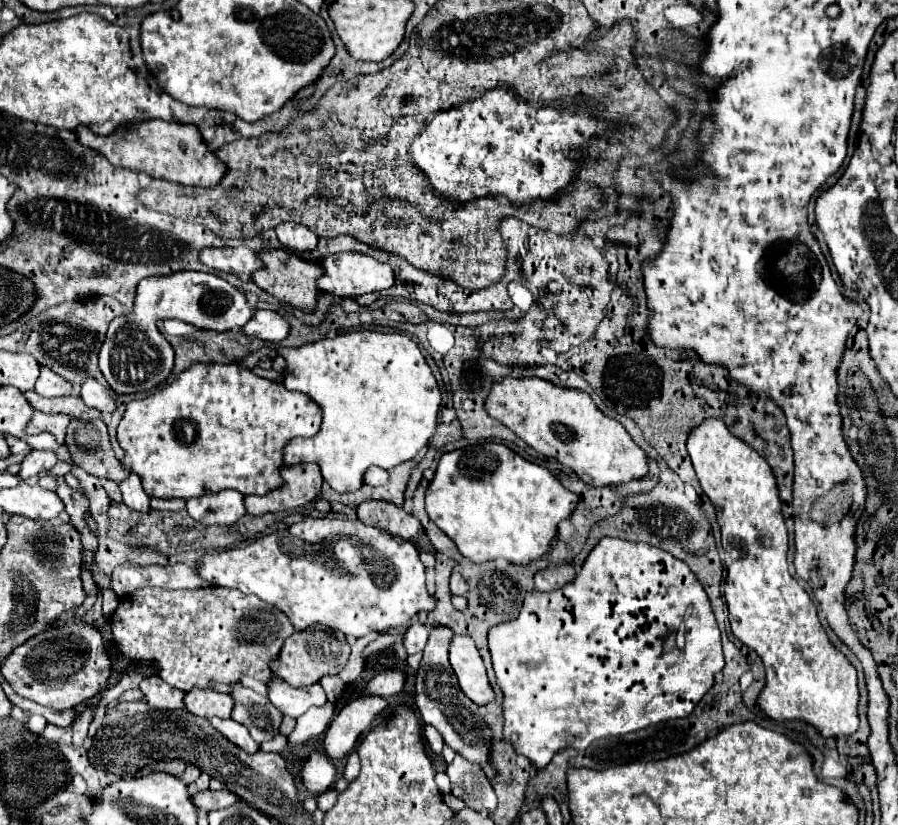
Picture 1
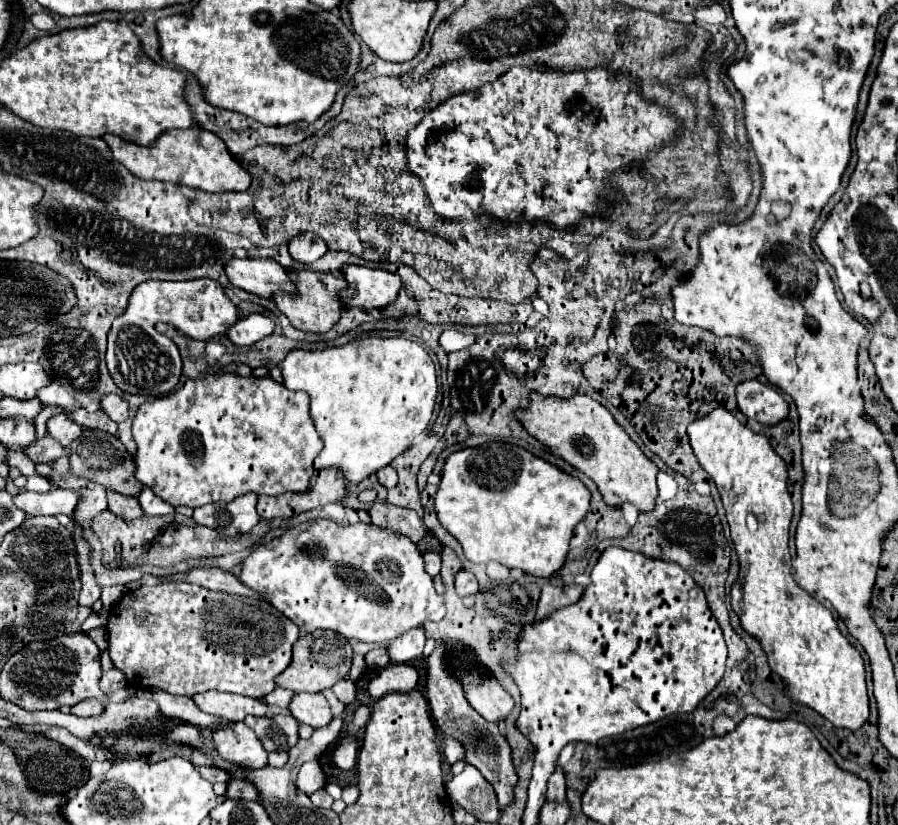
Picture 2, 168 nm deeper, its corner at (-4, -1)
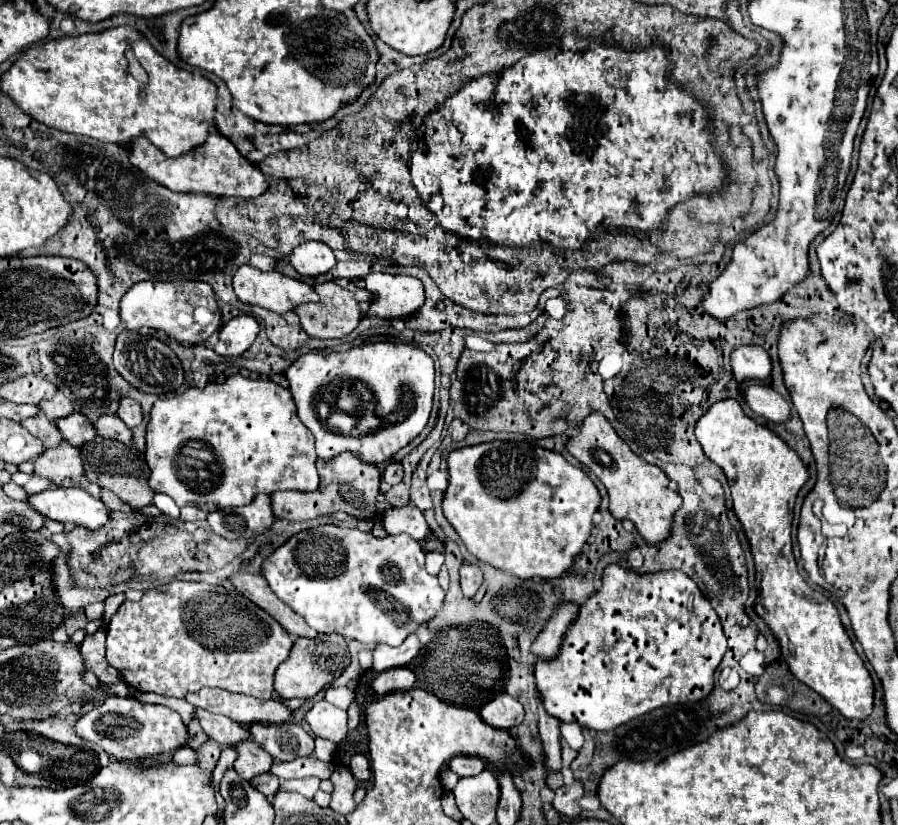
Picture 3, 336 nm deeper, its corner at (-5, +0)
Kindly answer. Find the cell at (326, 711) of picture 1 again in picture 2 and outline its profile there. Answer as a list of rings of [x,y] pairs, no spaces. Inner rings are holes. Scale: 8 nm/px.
[[[303,764],[301,774],[297,776],[297,786],[309,796],[325,786],[325,774],[319,764]]]

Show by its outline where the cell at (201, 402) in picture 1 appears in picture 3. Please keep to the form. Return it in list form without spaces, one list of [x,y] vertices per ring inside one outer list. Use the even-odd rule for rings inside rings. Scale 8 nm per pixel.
[[[240,373],[228,377],[224,383],[208,383],[204,389],[198,387],[190,387],[180,395],[174,397],[164,397],[158,399],[150,411],[150,421],[146,427],[146,463],[150,467],[150,487],[156,493],[164,493],[168,497],[172,497],[176,501],[178,507],[184,505],[194,505],[202,511],[212,511],[212,509],[220,509],[220,507],[240,507],[240,505],[248,505],[252,501],[252,497],[256,493],[274,493],[280,489],[294,489],[294,491],[316,491],[318,487],[318,471],[316,471],[316,451],[314,451],[314,435],[308,431],[308,427],[304,427],[304,423],[298,419],[296,413],[296,403],[292,399],[292,393],[262,377],[262,379],[246,379]]]

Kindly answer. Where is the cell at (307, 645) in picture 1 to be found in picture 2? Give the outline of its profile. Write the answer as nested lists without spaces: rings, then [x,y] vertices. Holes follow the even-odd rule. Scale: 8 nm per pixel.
[[[339,634],[303,636],[293,646],[291,664],[277,676],[277,686],[289,688],[295,694],[299,694],[299,692],[309,692],[309,694],[321,692],[325,688],[331,688],[335,682],[339,682],[341,678],[345,678],[349,674],[351,658],[353,658],[353,650],[351,650],[349,642]]]

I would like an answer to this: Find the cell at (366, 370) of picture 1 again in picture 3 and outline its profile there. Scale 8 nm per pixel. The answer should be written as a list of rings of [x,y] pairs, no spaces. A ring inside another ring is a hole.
[[[378,341],[378,343],[366,343],[358,345],[344,353],[308,353],[300,355],[284,373],[290,383],[290,393],[298,407],[300,421],[312,431],[316,437],[316,453],[320,459],[332,459],[334,455],[340,455],[344,451],[356,453],[362,463],[378,465],[386,459],[390,459],[396,451],[406,447],[414,437],[420,435],[420,431],[426,427],[430,411],[432,411],[432,395],[434,395],[434,361],[432,357],[422,351],[416,345],[410,343],[390,343],[390,341]],[[334,379],[356,379],[362,381],[374,395],[376,401],[376,415],[380,419],[386,419],[388,415],[400,415],[396,423],[384,423],[374,431],[368,431],[360,437],[348,437],[340,431],[330,431],[318,417],[316,411],[316,395],[322,387],[326,387]],[[404,387],[410,391],[410,403],[402,401]]]

